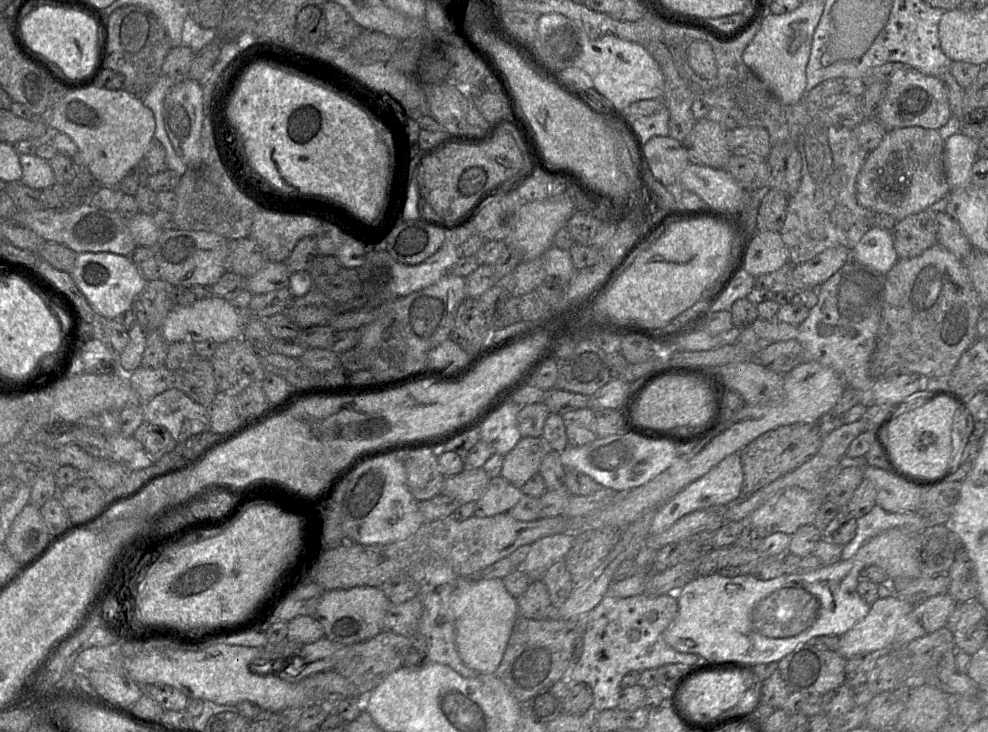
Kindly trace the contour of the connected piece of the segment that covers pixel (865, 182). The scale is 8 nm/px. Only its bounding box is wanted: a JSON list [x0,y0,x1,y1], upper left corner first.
[857,126,951,221]

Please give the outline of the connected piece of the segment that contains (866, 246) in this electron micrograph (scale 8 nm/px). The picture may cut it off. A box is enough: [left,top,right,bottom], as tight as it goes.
[850,227,897,275]

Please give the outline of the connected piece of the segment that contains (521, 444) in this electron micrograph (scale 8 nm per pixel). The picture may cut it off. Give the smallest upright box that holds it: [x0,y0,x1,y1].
[500,437,553,488]

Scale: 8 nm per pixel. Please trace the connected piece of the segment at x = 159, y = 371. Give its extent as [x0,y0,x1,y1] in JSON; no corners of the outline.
[128,365,175,401]

